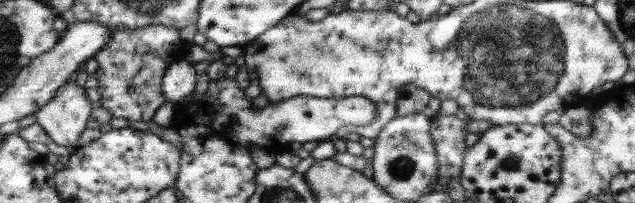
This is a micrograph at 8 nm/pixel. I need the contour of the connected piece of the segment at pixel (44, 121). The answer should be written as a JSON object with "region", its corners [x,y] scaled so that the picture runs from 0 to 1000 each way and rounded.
{"region":[[[109,389],[94,429],[88,483],[74,502],[55,562],[58,606],[76,655],[76,670],[91,719],[102,719],[112,739],[120,719],[135,640],[135,601],[145,542],[145,512],[135,493],[134,433],[113,414]]]}

